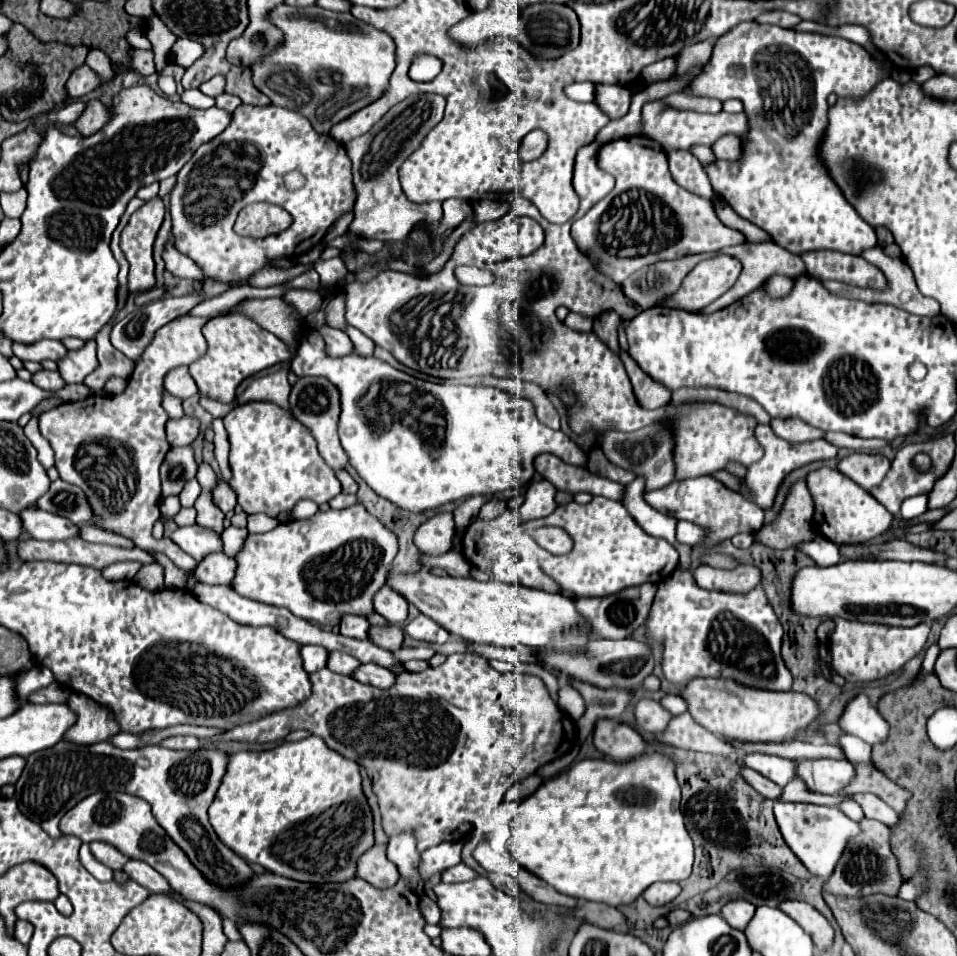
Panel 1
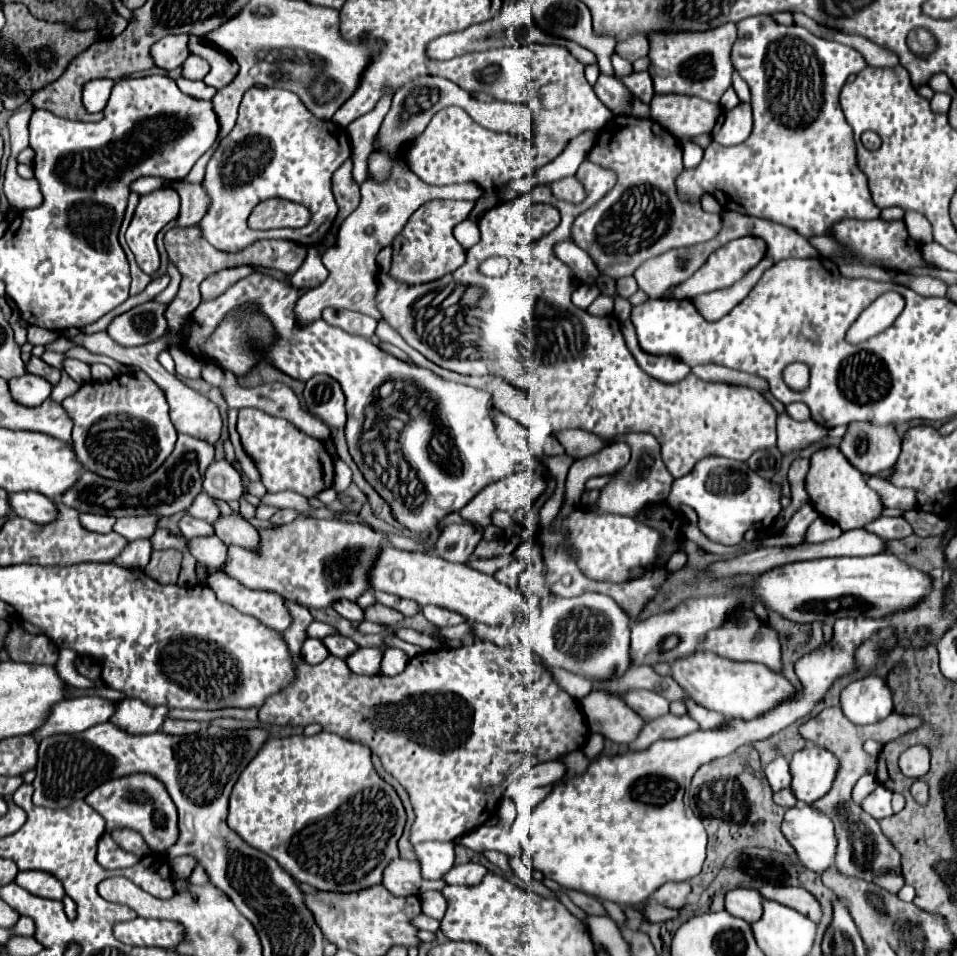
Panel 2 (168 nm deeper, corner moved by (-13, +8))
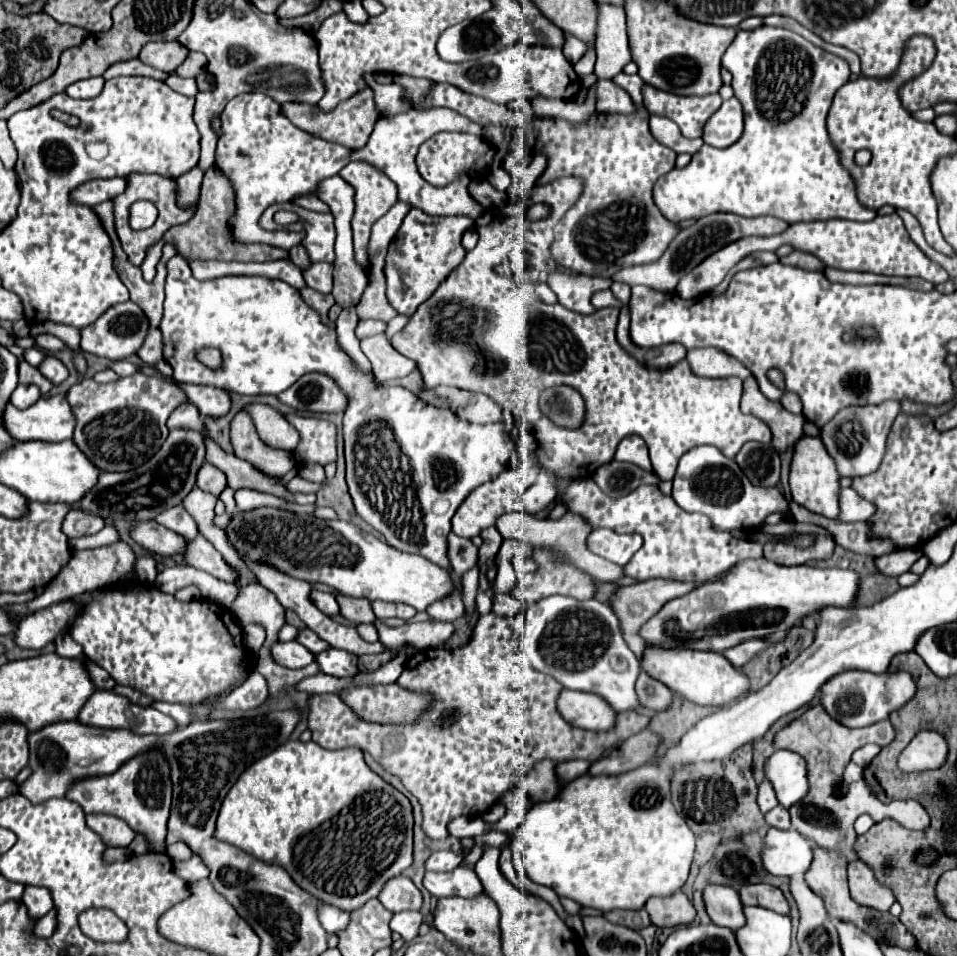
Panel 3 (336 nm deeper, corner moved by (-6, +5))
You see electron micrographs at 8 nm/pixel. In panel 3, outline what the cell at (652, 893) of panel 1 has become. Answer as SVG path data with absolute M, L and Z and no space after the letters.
M676 891L670 897L650 897L646 901L646 911L656 927L686 925L692 923L696 915L692 901L682 891Z

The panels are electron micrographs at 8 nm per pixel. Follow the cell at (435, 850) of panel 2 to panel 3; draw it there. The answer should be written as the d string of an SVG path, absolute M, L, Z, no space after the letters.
M442 849L442 851L432 851L430 857L426 859L424 867L426 867L426 871L452 871L462 861L464 861L462 855L456 855L448 849Z

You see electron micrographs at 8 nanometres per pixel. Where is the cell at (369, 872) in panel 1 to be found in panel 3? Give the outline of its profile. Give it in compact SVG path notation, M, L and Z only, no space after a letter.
M398 875L386 881L378 899L392 913L400 913L406 909L418 911L422 907L422 893L406 875Z

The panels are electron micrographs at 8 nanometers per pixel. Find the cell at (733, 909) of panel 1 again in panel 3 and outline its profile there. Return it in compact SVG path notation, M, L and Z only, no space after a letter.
M708 885L704 889L706 911L716 925L728 927L732 931L746 925L744 907L738 897L738 891L724 885Z

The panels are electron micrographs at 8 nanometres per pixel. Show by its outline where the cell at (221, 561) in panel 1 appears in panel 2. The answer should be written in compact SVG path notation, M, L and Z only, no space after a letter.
M207 536L207 538L189 538L187 540L187 550L197 558L197 562L213 568L221 568L225 562L227 546L217 538L217 536Z

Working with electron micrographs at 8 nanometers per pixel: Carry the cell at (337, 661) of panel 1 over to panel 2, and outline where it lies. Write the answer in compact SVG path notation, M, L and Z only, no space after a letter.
M331 634L331 636L325 636L323 638L323 644L325 648L329 650L329 654L337 656L337 658L345 658L351 654L351 650L357 648L357 644L351 640L351 638L345 638L341 634Z

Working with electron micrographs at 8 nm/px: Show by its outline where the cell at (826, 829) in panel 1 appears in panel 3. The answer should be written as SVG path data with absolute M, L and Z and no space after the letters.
M768 829L762 849L762 863L772 875L804 875L810 869L812 855L812 841L802 837L796 829Z

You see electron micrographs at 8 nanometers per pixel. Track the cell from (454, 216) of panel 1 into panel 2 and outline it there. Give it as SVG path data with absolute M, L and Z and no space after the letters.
M429 200L425 202L407 222L403 228L403 236L397 234L393 240L393 262L389 276L395 278L397 282L405 286L415 286L415 284L425 284L439 280L441 276L457 270L465 262L467 250L455 240L453 228L467 220L475 202L465 202L465 200Z

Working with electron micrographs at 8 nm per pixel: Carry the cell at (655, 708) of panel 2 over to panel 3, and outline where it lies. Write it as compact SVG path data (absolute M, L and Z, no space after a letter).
M554 595L530 603L520 649L528 655L534 669L552 675L566 689L596 693L618 713L642 707L635 691L640 663L622 637L616 613L598 599L578 601L574 597Z

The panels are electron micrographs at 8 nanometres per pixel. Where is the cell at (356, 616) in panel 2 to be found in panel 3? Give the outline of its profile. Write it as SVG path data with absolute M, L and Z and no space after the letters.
M312 589L310 599L312 599L312 603L314 603L322 613L326 613L326 615L330 615L330 617L334 617L334 615L340 613L338 603L336 603L336 597L330 595L330 593L320 593L320 591L314 591L314 589Z

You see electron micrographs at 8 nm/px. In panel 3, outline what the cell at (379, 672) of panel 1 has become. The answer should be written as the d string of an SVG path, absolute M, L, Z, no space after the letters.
M328 649L316 655L316 663L320 665L322 673L334 677L352 677L358 673L358 657L342 649Z

